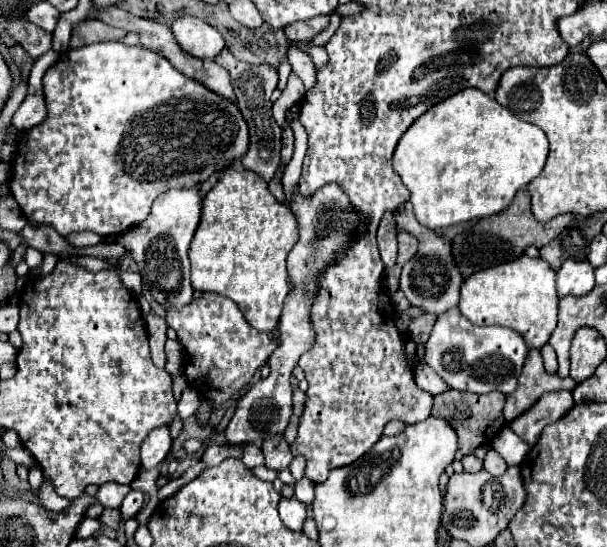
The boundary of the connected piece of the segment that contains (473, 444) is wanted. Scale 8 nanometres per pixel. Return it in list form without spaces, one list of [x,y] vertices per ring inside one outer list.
[[[445,390],[437,396],[433,396],[431,416],[445,418],[459,436],[459,450],[463,450],[463,454],[471,454],[477,446],[489,444],[495,438],[495,434],[505,426],[503,404],[505,404],[505,394],[501,394],[497,390],[489,392],[489,394],[471,394],[471,392],[459,392],[459,390]]]

